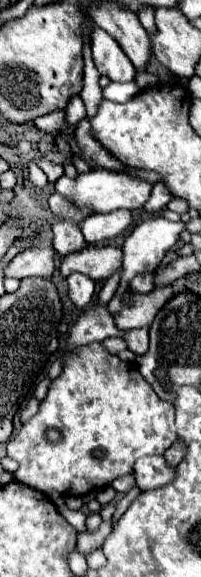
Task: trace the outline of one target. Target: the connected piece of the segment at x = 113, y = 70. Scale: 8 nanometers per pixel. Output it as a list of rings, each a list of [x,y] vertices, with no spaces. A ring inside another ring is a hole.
[[[95,26],[91,32],[91,46],[93,46],[93,60],[101,74],[109,76],[115,82],[127,82],[135,78],[135,66],[123,54],[121,46],[113,36],[109,36],[103,28]]]

